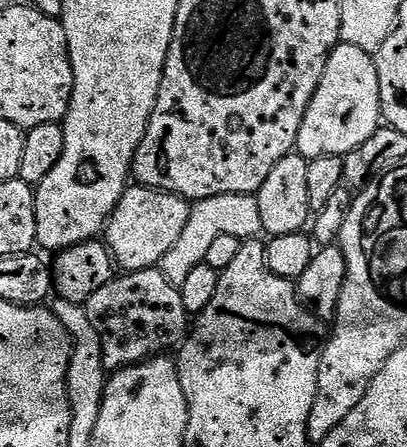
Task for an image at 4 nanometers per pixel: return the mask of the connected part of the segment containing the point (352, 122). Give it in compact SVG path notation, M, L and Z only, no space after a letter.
M337 44L327 59L327 67L323 67L323 79L319 79L319 87L307 107L307 115L303 115L303 127L299 127L296 152L308 162L320 157L344 159L351 151L363 147L363 143L367 143L367 139L371 139L371 135L375 135L375 131L382 128L382 125L379 75L374 54L359 47Z

